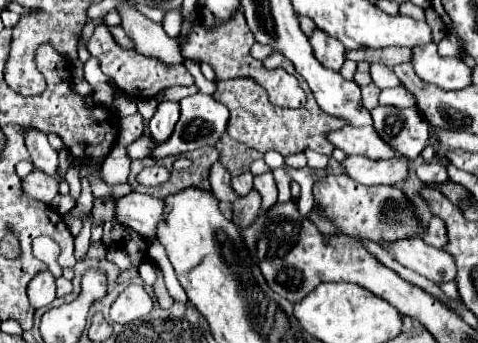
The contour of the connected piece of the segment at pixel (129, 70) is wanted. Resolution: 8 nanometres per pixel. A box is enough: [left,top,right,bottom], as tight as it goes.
[88,25,194,101]

